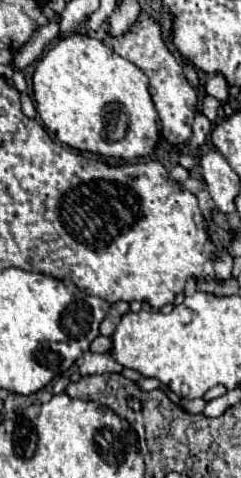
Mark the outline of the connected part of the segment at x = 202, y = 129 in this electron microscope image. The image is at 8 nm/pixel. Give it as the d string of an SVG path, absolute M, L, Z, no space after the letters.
M196 112L194 124L192 124L192 144L194 144L194 146L204 144L206 136L210 134L210 130L212 130L212 122L210 122L210 120L208 120L204 114Z

